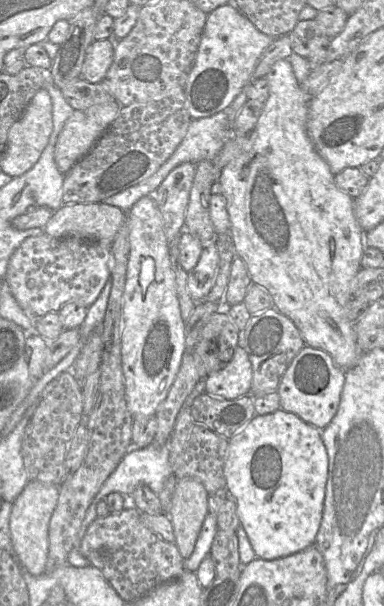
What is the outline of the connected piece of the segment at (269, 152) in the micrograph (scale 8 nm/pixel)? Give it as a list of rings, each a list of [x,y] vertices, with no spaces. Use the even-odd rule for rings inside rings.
[[[281,59],[275,62],[265,78],[269,85],[269,97],[264,103],[262,114],[254,129],[249,133],[251,147],[222,169],[217,182],[215,182],[212,188],[212,193],[221,192],[226,197],[230,219],[230,235],[235,254],[240,256],[246,264],[251,282],[259,285],[269,293],[273,307],[291,319],[301,333],[305,345],[327,352],[333,358],[336,365],[346,371],[357,363],[362,353],[365,353],[361,352],[357,346],[353,324],[348,321],[345,315],[345,306],[352,299],[351,281],[359,270],[362,269],[360,262],[364,248],[366,247],[364,242],[365,232],[355,216],[354,199],[336,186],[335,175],[332,173],[329,164],[317,152],[308,135],[307,121],[310,98],[303,90],[301,83],[298,82],[290,61],[288,59]]]

